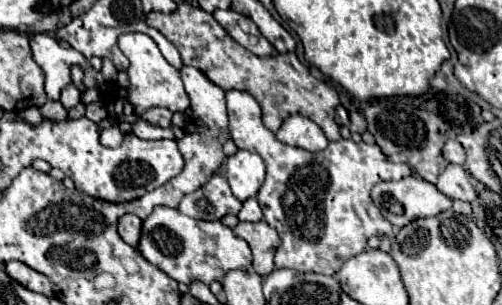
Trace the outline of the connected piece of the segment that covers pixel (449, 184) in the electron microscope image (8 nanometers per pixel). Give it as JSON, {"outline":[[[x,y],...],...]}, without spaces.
{"outline":[[[450,163],[444,169],[444,173],[438,177],[436,187],[450,199],[460,199],[460,201],[468,201],[468,203],[472,203],[476,199],[476,193],[470,185],[470,175],[460,165]]]}

